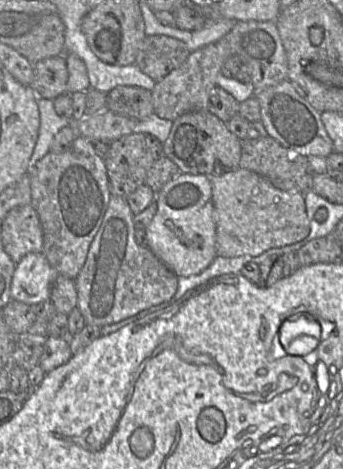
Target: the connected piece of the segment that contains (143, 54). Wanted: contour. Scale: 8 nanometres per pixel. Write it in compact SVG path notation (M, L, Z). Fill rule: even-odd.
M165 35L146 36L138 50L135 65L155 82L159 82L188 58L187 45Z

